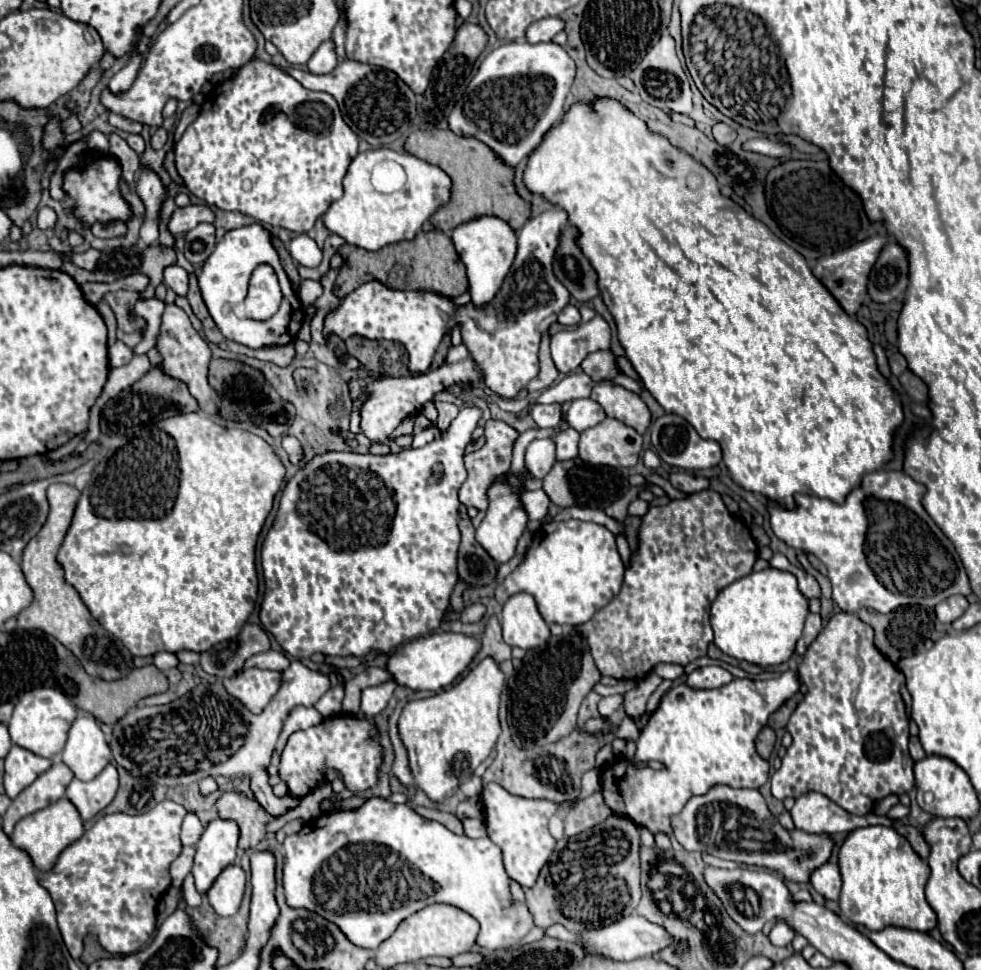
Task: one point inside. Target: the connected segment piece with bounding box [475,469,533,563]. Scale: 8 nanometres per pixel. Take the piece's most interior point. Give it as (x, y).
(505, 520)

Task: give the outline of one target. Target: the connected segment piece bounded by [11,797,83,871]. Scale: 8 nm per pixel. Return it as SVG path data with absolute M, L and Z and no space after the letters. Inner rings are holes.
M63 797L55 803L51 803L49 807L23 817L15 825L11 841L15 847L23 849L31 857L33 865L39 871L49 871L49 867L53 867L53 859L57 859L57 855L69 843L75 843L81 835L83 835L83 819L81 819L81 815L77 815L77 807L73 807L73 803L69 803L69 799Z

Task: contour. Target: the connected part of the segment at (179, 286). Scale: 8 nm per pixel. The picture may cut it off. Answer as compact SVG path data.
M169 265L163 269L163 283L171 287L177 295L187 295L187 287L189 287L187 277L189 277L187 271L179 265Z

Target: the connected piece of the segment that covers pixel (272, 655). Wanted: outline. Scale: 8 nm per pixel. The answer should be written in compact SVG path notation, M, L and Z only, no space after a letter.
M263 651L263 653L257 653L253 657L249 657L245 661L245 667L259 667L259 669L275 669L275 671L285 671L289 667L289 659L279 653L279 651Z

